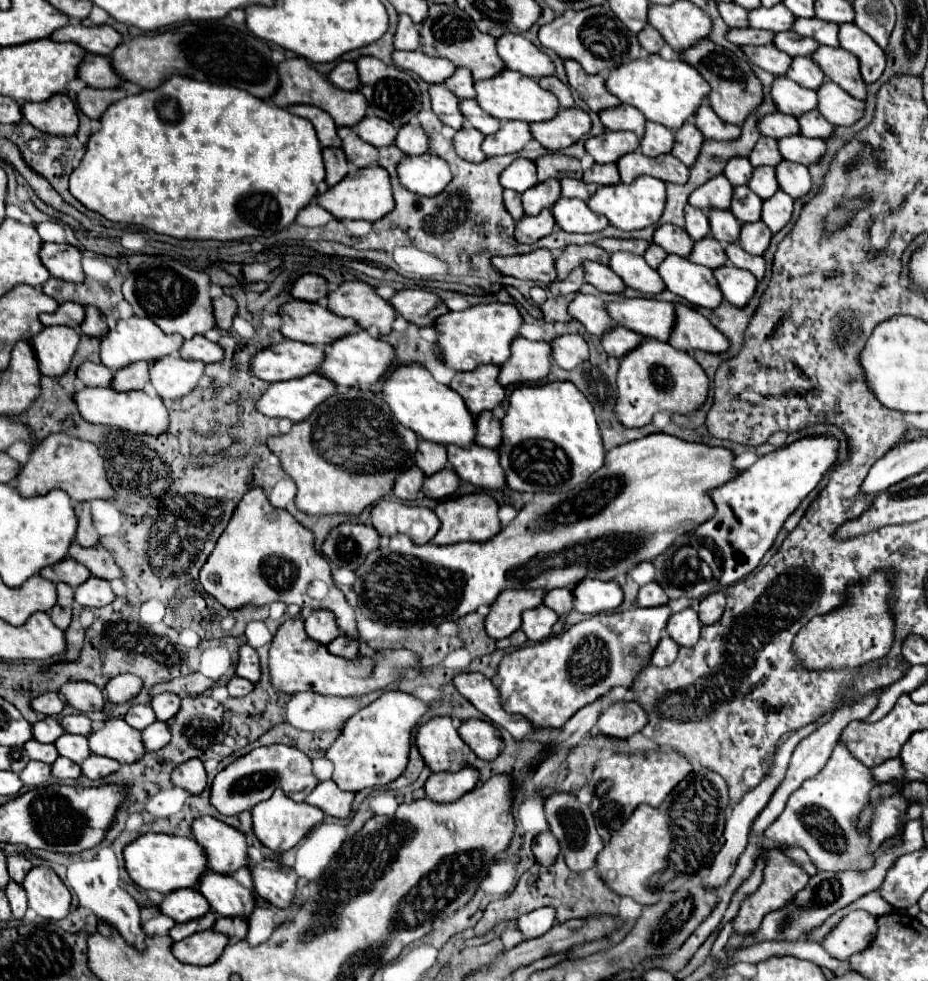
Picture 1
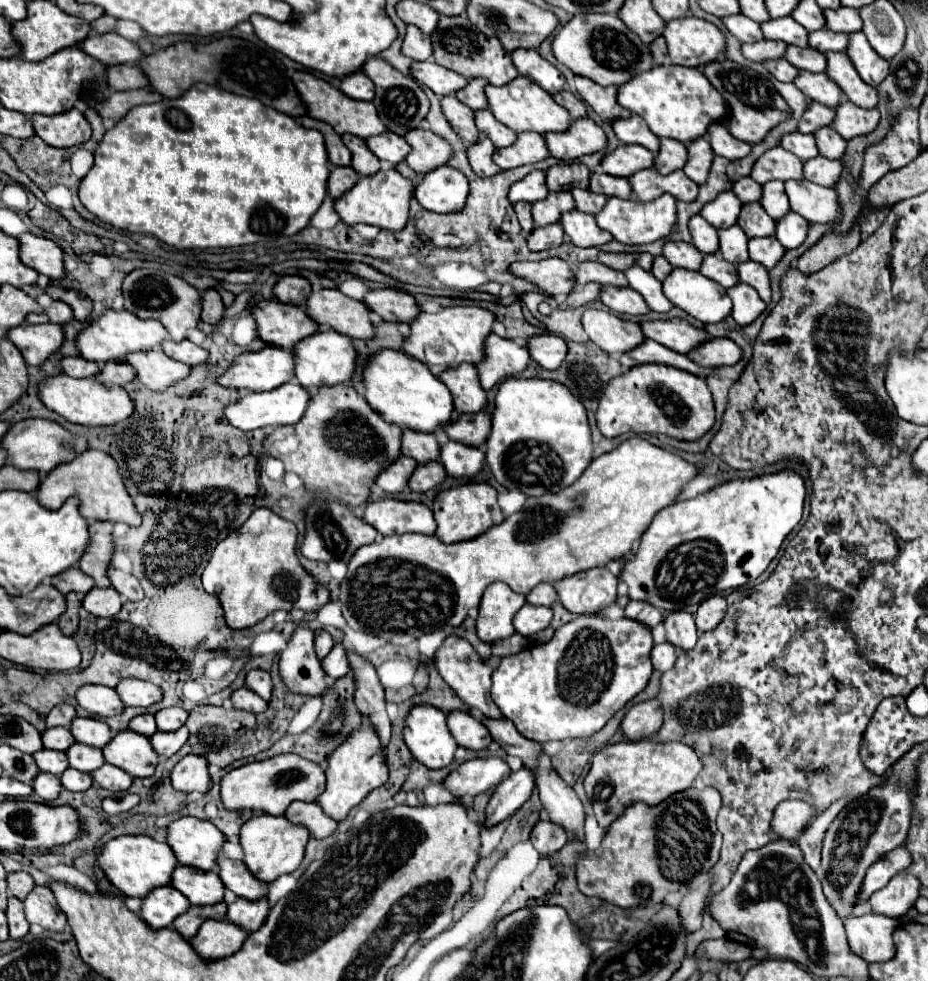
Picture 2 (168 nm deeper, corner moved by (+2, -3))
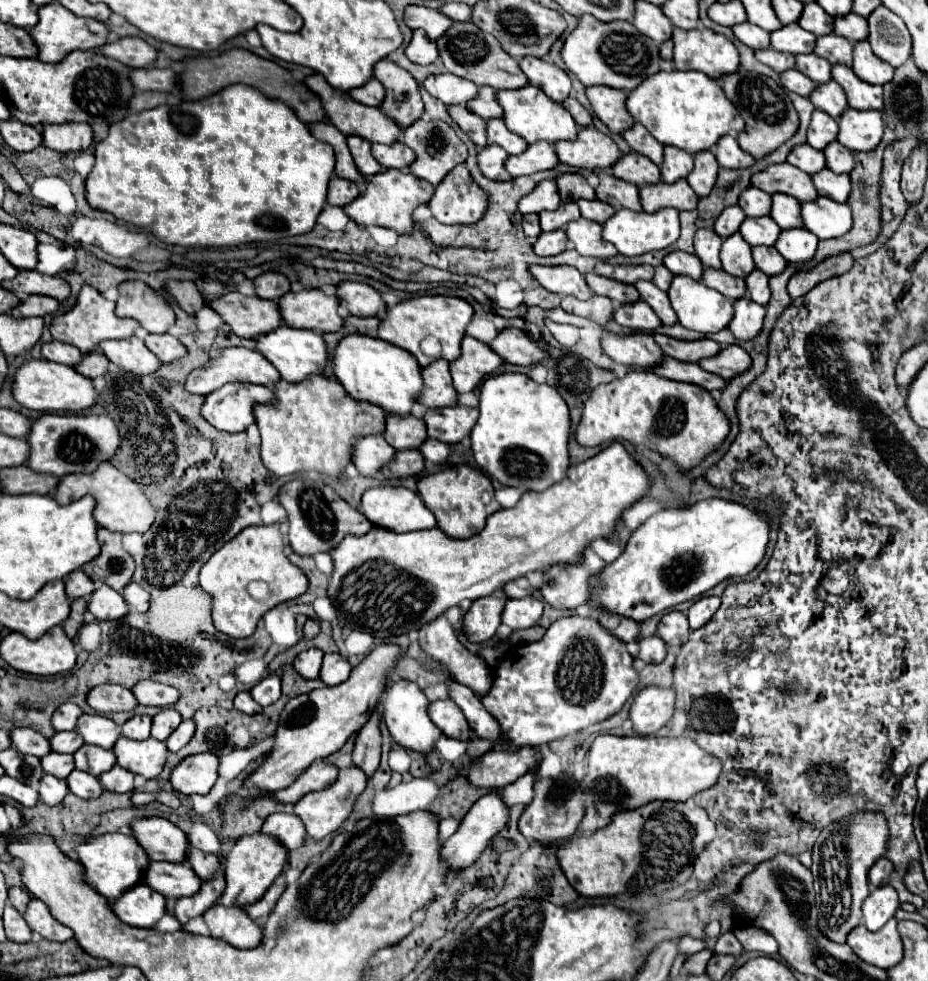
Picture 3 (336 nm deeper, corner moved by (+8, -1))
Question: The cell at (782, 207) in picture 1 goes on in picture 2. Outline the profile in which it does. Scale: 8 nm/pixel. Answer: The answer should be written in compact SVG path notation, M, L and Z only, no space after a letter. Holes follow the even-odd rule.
M789 210L783 220L775 220L775 236L785 248L797 248L807 236L807 220Z

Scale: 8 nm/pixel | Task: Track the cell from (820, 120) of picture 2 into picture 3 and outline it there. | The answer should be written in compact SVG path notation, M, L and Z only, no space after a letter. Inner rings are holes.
M815 110L811 126L807 130L809 146L813 146L815 150L825 150L825 146L835 140L837 140L837 122L823 110Z

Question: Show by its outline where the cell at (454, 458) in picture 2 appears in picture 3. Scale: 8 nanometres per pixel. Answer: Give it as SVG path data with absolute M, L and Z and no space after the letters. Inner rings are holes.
M427 438L427 440L421 444L419 452L423 454L425 460L429 460L429 462L437 462L437 464L439 464L439 462L445 462L445 460L447 460L447 456L449 456L449 446L447 446L445 442Z

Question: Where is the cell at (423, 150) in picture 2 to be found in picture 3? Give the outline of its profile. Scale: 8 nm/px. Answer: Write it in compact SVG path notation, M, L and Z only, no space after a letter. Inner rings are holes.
M419 118L415 124L411 124L405 132L405 144L417 154L417 160L411 166L413 176L423 178L437 186L445 174L449 174L457 164L467 160L467 146L459 140L455 130L443 122L443 120L429 120L429 118Z

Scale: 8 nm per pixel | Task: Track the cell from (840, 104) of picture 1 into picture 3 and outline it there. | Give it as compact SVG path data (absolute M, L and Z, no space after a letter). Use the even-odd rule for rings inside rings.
M845 110L839 120L839 142L851 152L871 152L883 138L883 120L877 110Z

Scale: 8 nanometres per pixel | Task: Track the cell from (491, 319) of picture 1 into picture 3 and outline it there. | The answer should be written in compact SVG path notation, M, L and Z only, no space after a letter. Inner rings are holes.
M419 296L419 298L409 298L401 300L399 304L387 308L387 316L379 324L379 338L385 342L391 342L407 352L411 352L419 366L427 366L433 362L433 358L425 356L419 348L421 340L425 336L435 336L441 342L441 354L439 358L453 362L461 354L461 338L465 336L465 326L473 318L473 308L469 302L457 296Z

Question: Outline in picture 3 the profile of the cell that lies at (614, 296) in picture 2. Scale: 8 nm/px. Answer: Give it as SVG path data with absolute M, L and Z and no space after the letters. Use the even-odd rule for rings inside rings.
M643 300L633 302L633 304L623 304L621 308L615 310L613 320L619 326L625 326L637 332L647 332L647 334L657 332L657 328L661 326L661 320L657 318L657 314Z

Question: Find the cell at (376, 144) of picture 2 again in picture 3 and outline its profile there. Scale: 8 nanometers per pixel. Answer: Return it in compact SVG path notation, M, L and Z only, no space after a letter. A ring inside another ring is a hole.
M395 142L391 146L373 144L373 156L383 168L405 168L415 162L415 152L401 142Z

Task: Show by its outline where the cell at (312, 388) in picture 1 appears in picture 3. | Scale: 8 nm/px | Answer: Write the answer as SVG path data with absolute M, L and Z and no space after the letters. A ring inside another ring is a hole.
M231 382L231 384L221 386L221 390L215 390L205 396L205 402L201 406L201 416L221 432L243 432L243 430L247 430L247 426L251 426L255 422L253 404L257 404L257 402L275 402L273 386Z

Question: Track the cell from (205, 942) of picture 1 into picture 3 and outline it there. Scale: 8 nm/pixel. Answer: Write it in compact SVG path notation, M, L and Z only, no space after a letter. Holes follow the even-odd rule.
M215 904L203 914L203 918L213 938L225 940L235 948L253 948L261 942L263 928L253 922L243 908L227 908Z

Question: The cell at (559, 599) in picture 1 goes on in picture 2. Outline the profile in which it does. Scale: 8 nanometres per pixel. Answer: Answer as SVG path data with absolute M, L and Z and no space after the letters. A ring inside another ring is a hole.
M539 584L525 598L533 606L547 606L547 608L551 608L559 600L559 596L555 596L555 586L553 584Z

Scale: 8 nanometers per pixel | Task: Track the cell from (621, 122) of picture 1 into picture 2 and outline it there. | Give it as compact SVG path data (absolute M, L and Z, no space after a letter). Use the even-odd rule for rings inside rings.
M631 114L629 118L621 118L613 122L613 130L617 134L617 138L625 144L641 144L645 148L649 148L651 152L659 150L659 138L647 128L645 120L641 116Z

